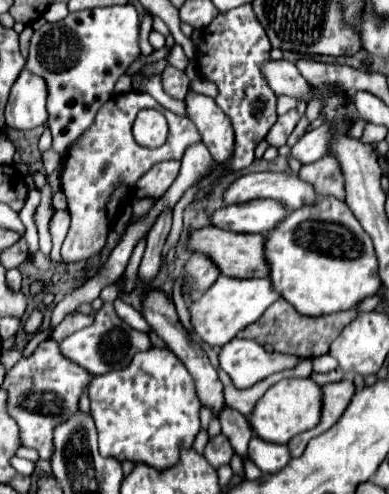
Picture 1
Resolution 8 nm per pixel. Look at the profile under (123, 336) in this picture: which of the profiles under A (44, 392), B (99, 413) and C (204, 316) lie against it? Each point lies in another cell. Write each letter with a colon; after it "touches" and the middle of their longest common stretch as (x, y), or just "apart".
A: touches (73, 361)
B: touches (125, 365)
C: apart

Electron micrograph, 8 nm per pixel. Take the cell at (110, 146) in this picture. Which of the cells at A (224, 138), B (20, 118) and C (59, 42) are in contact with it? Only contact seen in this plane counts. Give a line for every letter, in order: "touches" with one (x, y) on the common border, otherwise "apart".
A: touches (194, 125)
B: apart
C: touches (88, 126)

